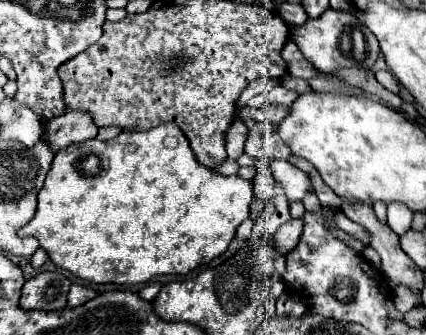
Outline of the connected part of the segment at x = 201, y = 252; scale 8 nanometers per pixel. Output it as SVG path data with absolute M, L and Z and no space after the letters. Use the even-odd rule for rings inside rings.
M162 123L150 131L122 131L118 137L110 141L98 141L98 139L88 139L84 143L70 145L66 149L60 149L52 161L52 169L46 175L46 181L38 193L38 209L36 215L28 225L24 225L18 233L32 235L40 241L40 247L48 253L50 261L60 267L70 271L72 275L90 281L90 283L114 283L114 285L138 285L146 283L156 275L188 275L200 265L208 265L212 259L220 257L230 241L236 235L238 225L248 217L250 213L250 199L252 199L252 185L246 179L240 179L238 175L232 177L222 177L214 173L212 169L206 169L196 161L196 155L190 149L188 139L176 127L174 123Z

